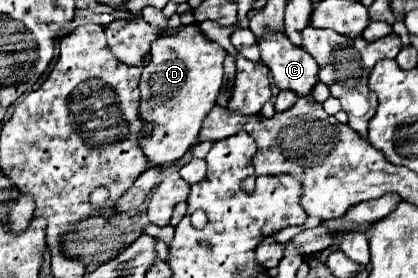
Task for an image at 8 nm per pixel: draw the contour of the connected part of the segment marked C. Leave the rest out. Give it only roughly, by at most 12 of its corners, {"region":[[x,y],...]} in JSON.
{"region":[[285,33],[259,39],[273,85],[311,95],[319,65]]}

